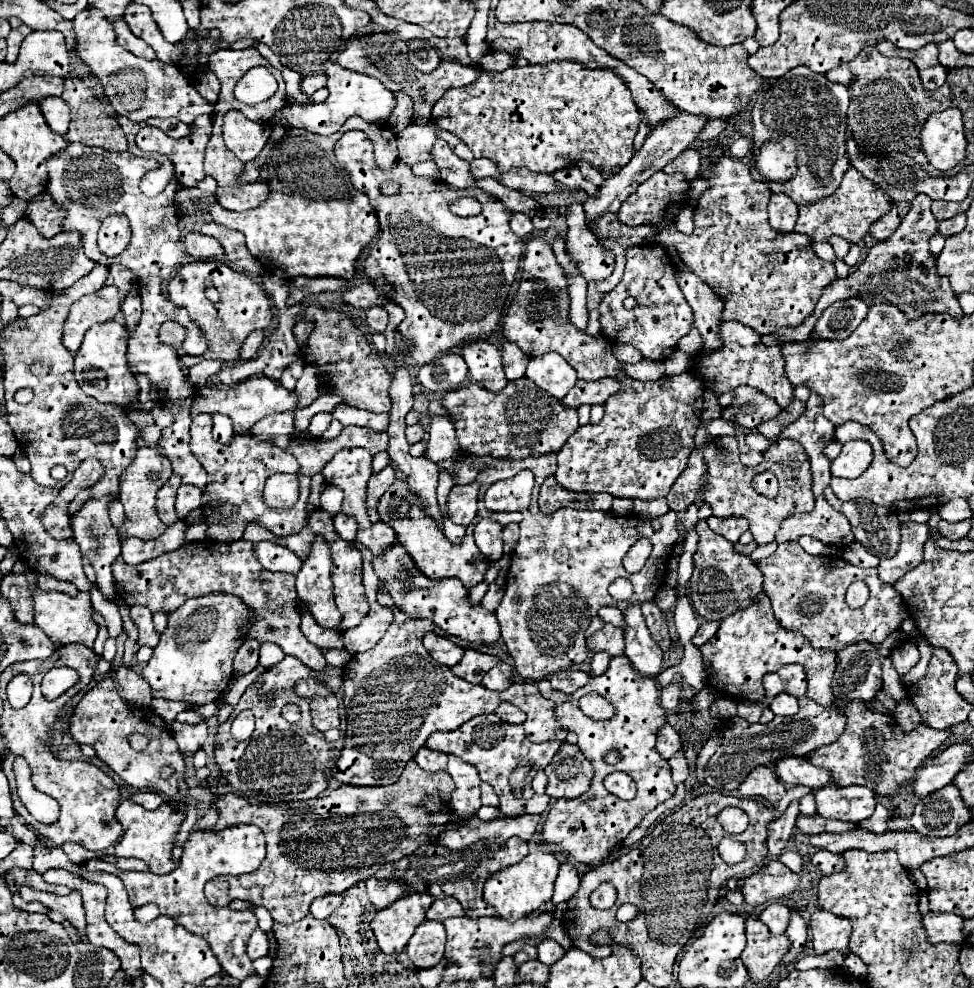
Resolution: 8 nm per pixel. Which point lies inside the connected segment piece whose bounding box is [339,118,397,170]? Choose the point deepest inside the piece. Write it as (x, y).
(384, 145)

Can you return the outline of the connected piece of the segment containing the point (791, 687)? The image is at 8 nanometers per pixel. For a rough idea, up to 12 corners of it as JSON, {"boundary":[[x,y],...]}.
{"boundary":[[781,666],[763,676],[765,704],[779,692],[807,694],[805,670]]}

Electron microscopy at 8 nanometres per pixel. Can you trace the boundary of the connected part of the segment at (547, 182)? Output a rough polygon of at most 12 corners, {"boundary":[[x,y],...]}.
{"boundary":[[527,168],[503,174],[501,184],[523,194],[549,194],[557,188],[553,174]]}

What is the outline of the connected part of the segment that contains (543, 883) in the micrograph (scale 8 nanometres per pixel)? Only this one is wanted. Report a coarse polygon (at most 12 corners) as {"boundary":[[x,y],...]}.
{"boundary":[[531,850],[485,882],[507,922],[551,900],[561,862]]}

